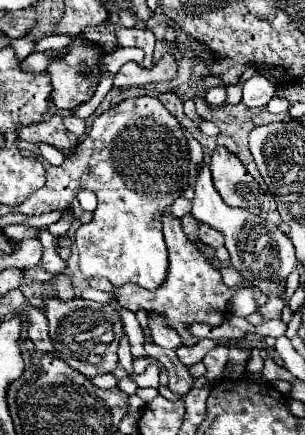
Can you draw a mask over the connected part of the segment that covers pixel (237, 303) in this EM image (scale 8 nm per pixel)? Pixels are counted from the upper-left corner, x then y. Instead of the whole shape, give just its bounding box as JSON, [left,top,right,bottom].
[230,287,256,317]

